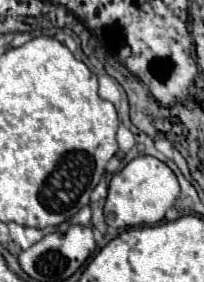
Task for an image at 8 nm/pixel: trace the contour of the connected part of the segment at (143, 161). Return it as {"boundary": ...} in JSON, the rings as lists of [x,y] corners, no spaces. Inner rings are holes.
{"boundary":[[[138,156],[130,160],[118,174],[112,176],[108,186],[108,196],[104,204],[106,224],[112,228],[134,228],[150,226],[164,220],[168,208],[174,206],[180,194],[180,184],[174,172],[154,156]]]}

